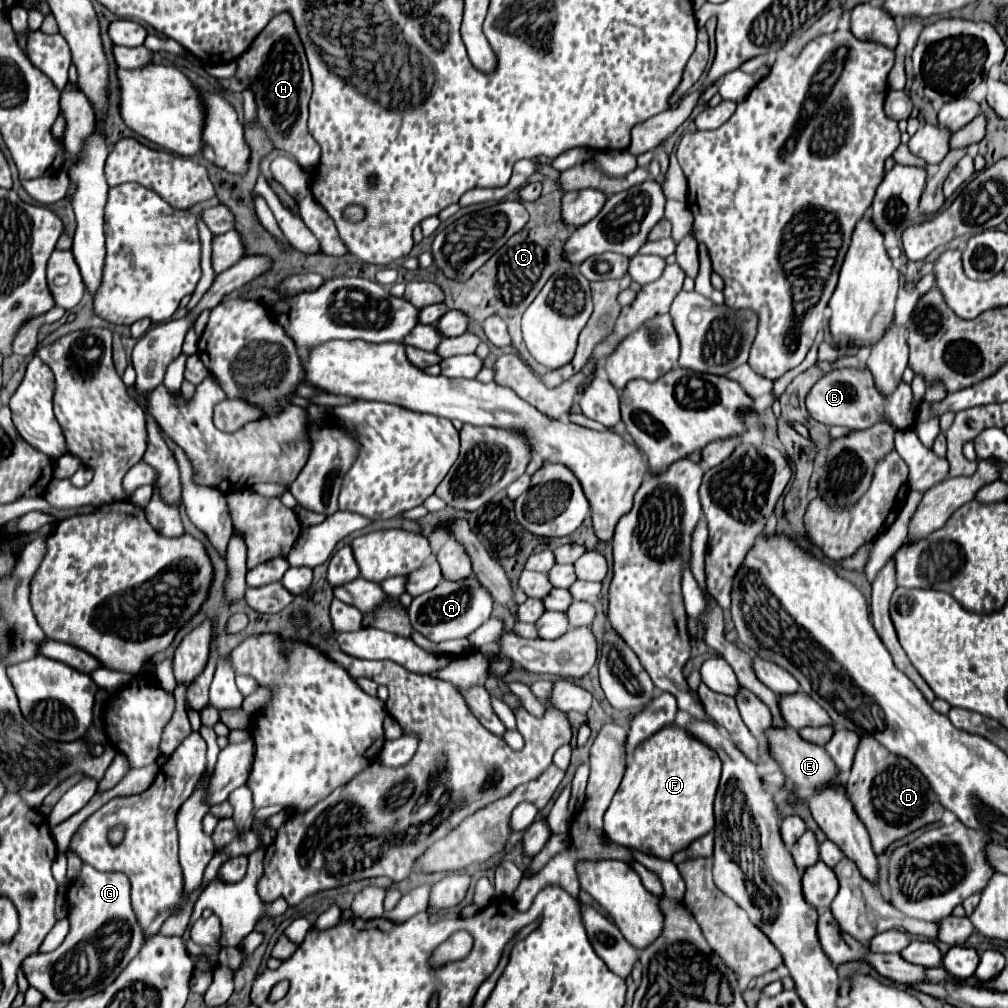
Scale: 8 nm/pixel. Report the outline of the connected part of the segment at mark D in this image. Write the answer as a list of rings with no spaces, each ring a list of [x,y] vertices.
[[[872,737],[860,739],[854,765],[846,783],[846,795],[854,805],[860,821],[866,825],[874,851],[878,855],[884,855],[892,843],[904,839],[912,831],[940,821],[944,813],[944,807],[940,805],[938,797],[934,795],[918,767],[912,765],[906,757],[888,753]]]

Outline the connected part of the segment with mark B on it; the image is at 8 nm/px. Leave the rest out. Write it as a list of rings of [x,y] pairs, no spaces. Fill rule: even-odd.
[[[848,367],[834,369],[822,375],[806,395],[806,409],[816,421],[824,423],[826,427],[842,425],[852,429],[868,429],[879,421],[889,421],[896,429],[910,429],[914,425],[912,417],[918,415],[918,403],[914,401],[912,387],[908,383],[900,381],[900,385],[890,395],[882,395],[876,389],[874,377],[868,369],[848,369]]]

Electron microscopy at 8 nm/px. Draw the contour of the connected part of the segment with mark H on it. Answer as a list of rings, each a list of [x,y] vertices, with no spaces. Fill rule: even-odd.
[[[280,13],[270,21],[270,25],[258,35],[258,39],[252,43],[252,47],[238,57],[236,75],[230,77],[230,79],[222,79],[220,83],[230,91],[250,89],[254,93],[256,109],[258,109],[258,123],[262,125],[264,133],[268,135],[268,139],[272,141],[272,145],[276,149],[290,153],[300,165],[316,165],[318,163],[320,145],[314,141],[314,137],[310,135],[310,131],[306,127],[308,101],[310,101],[310,95],[312,95],[312,79],[310,79],[308,61],[306,61],[306,55],[304,55],[302,41],[300,41],[300,37],[298,37],[298,33],[294,29],[294,21],[292,21],[292,17],[288,13]]]

